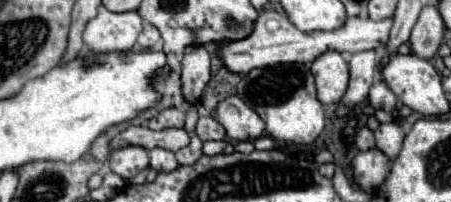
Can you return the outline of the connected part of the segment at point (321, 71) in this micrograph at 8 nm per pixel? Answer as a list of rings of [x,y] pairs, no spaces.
[[[325,52],[321,54],[311,72],[317,84],[317,98],[321,104],[337,104],[349,84],[349,66],[339,52]]]

